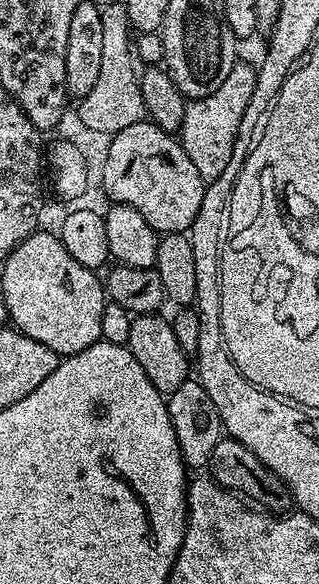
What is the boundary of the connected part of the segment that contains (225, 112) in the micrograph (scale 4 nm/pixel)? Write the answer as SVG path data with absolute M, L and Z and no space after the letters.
M238 60L233 71L207 97L193 100L185 107L185 115L179 131L181 147L191 156L191 164L199 168L199 176L208 184L220 176L231 160L231 152L235 148L235 140L239 132L239 120L243 120L243 112L251 100L251 92L255 92L257 66L248 66L245 60Z

